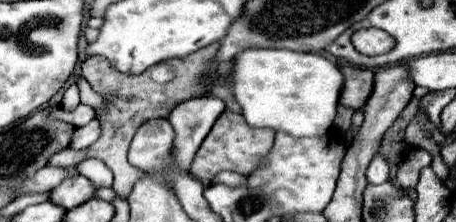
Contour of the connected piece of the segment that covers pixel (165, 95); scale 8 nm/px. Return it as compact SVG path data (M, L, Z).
M212 43L200 51L194 51L190 55L186 55L184 59L168 59L166 67L168 67L168 77L166 81L156 81L154 75L150 77L150 69L146 69L142 75L118 75L118 71L114 71L104 59L86 59L84 61L84 77L90 81L92 89L104 99L104 109L96 109L96 119L100 121L100 129L102 135L98 137L98 141L94 141L90 145L90 149L84 151L72 151L72 149L62 149L56 155L50 157L48 165L50 167L60 167L60 169L70 169L72 165L78 165L80 161L88 159L88 157L96 157L100 161L104 161L112 173L114 173L114 185L112 189L122 195L128 197L134 183L144 175L140 169L132 167L126 159L128 153L128 145L136 133L136 129L146 123L148 119L156 119L156 117L166 117L170 113L170 109L174 105L178 105L178 101L186 101L190 97L198 97L198 95L214 95L220 97L226 107L230 111L238 111L238 103L234 103L234 97L230 95L230 63L216 63L214 61L214 53L216 53L218 45Z

